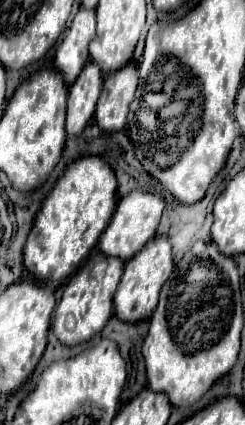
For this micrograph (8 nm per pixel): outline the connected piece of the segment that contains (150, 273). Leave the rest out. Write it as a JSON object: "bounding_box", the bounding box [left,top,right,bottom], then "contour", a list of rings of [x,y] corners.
{"bounding_box":[114,236,174,322],"contour":[[[154,236],[134,258],[130,258],[130,262],[124,264],[122,282],[114,294],[114,312],[118,314],[118,318],[126,322],[148,318],[158,304],[160,288],[172,274],[172,268],[174,262],[172,262],[172,246],[168,236]]]}

